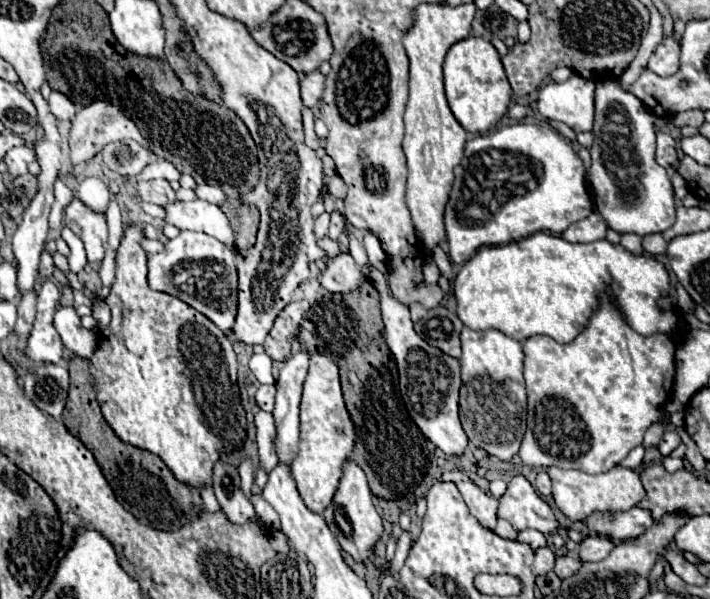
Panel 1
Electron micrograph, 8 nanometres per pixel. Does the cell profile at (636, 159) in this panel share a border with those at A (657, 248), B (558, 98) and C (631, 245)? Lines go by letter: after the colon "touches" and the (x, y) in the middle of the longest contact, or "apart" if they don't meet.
A: touches (652, 233)
B: touches (594, 106)
C: touches (632, 233)

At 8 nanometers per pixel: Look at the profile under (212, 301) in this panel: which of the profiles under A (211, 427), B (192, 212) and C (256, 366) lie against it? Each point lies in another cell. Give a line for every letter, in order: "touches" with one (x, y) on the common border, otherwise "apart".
A: touches (183, 301)
B: touches (210, 235)
C: apart

